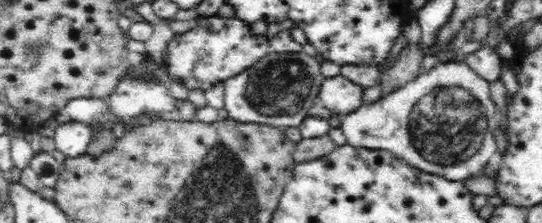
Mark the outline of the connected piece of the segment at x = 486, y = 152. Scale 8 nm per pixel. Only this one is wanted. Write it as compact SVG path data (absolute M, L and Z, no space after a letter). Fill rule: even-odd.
M451 59L445 63L438 63L434 68L431 68L431 70L421 72L415 80L408 82L405 86L395 90L395 92L391 92L391 94L388 94L385 98L380 98L378 101L369 105L361 104L359 108L349 113L345 112L339 115L339 128L343 130L343 134L346 136L346 143L355 148L388 150L395 158L405 161L420 171L440 176L451 182L467 182L467 180L471 180L471 178L487 176L487 170L489 170L489 164L491 164L493 156L500 154L497 132L499 132L499 128L504 128L505 121L506 115L499 111L497 104L495 104L493 98L491 98L491 83L483 80L483 78L464 61Z

